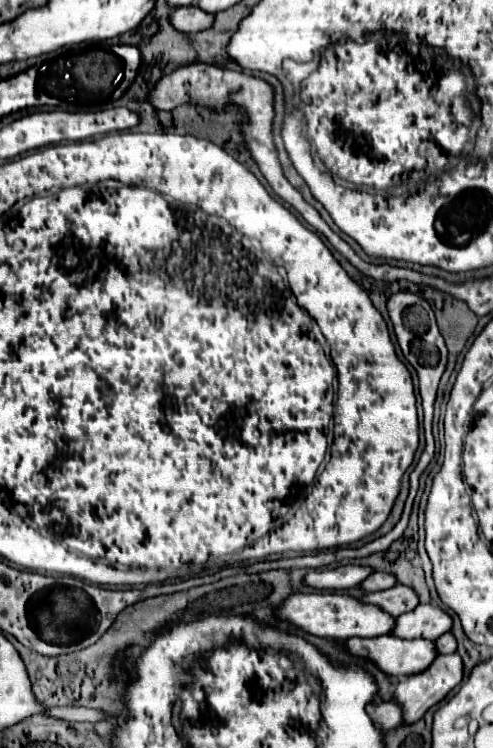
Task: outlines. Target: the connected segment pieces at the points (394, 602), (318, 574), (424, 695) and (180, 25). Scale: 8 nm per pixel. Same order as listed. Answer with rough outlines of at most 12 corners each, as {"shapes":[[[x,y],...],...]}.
{"shapes":[[[396,584],[388,590],[364,594],[390,616],[400,616],[418,606],[412,588]],[[340,566],[310,570],[308,588],[354,588],[372,568]],[[458,654],[436,656],[400,680],[402,726],[420,720],[462,682]],[[196,6],[174,8],[170,24],[184,34],[210,28],[212,14]]]}

